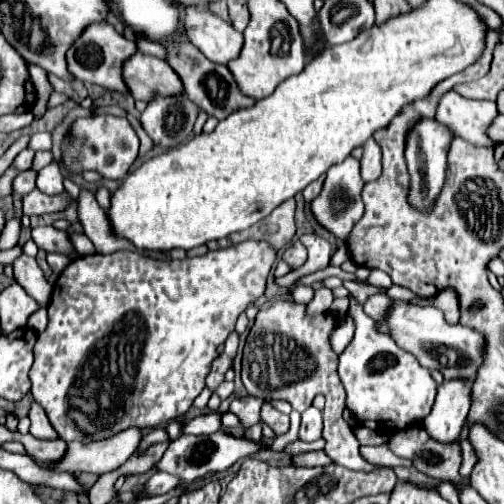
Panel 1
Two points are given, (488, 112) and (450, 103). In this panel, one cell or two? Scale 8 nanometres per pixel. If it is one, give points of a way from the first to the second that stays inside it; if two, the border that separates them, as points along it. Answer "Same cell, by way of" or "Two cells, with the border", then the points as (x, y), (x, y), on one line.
Same cell, by way of (469, 110)

